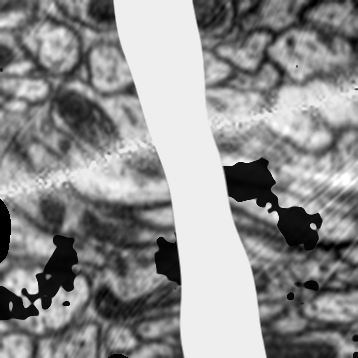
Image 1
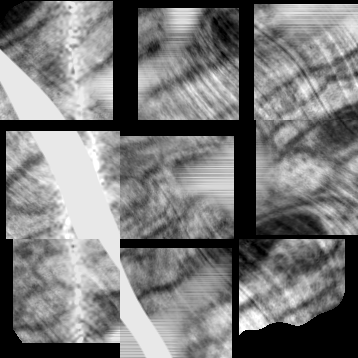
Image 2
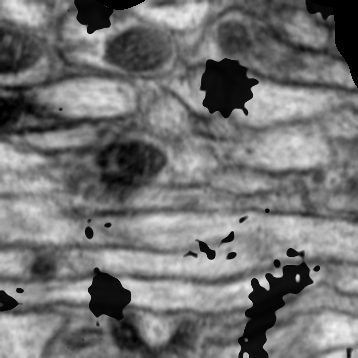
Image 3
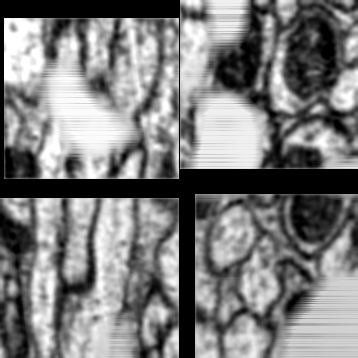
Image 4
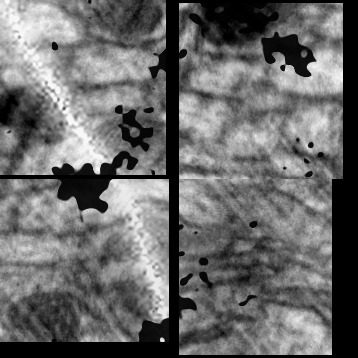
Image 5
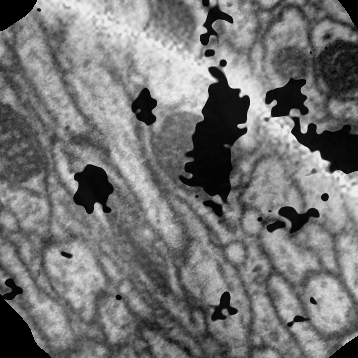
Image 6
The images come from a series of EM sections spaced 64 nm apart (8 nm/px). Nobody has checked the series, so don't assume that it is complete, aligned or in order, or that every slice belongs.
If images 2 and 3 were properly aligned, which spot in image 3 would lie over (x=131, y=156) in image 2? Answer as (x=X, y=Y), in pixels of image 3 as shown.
(x=187, y=206)

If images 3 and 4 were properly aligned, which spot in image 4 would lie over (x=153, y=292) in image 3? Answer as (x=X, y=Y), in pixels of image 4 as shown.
(x=50, y=206)

